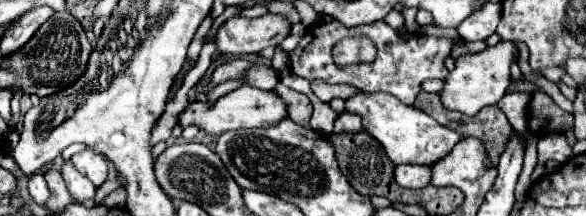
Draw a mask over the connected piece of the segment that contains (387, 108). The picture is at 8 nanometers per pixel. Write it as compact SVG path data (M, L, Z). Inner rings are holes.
M357 94L345 102L345 110L363 118L363 128L369 128L369 134L383 144L393 164L435 164L463 140L459 132L453 132L441 124L437 126L431 116L403 104L391 94Z

